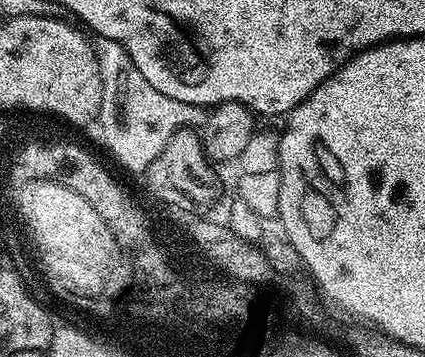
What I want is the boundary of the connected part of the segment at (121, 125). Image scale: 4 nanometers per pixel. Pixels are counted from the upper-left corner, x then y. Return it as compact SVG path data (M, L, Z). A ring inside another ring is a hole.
M97 36L93 49L101 80L100 114L97 119L101 134L113 158L131 172L146 173L151 162L163 152L164 146L181 127L202 130L209 121L210 109L170 98L143 77L131 56L119 42Z

